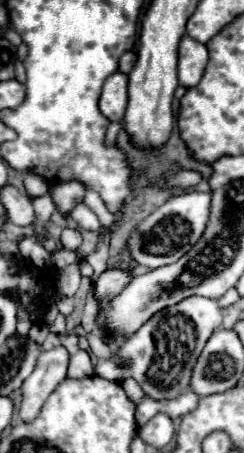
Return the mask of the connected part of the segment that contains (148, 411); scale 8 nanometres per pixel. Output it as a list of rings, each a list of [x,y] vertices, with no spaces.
[[[144,397],[144,401],[136,407],[136,431],[140,431],[140,427],[146,425],[160,409],[162,409],[160,401],[154,401],[152,397]]]

